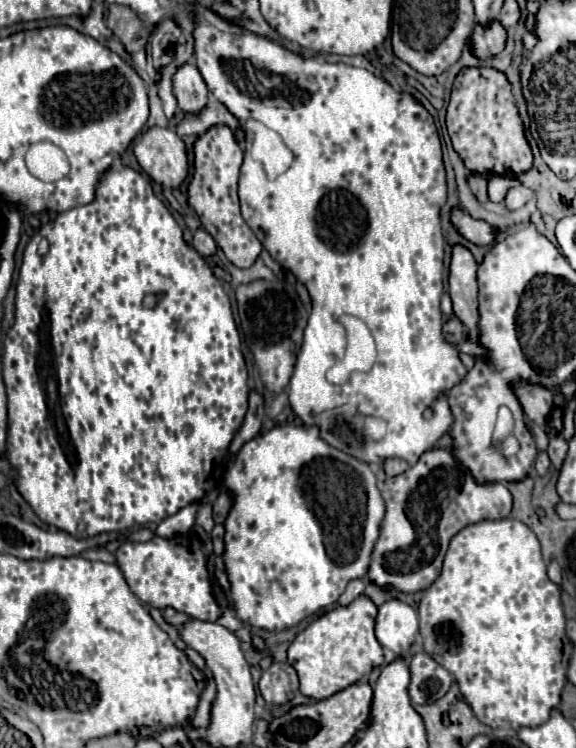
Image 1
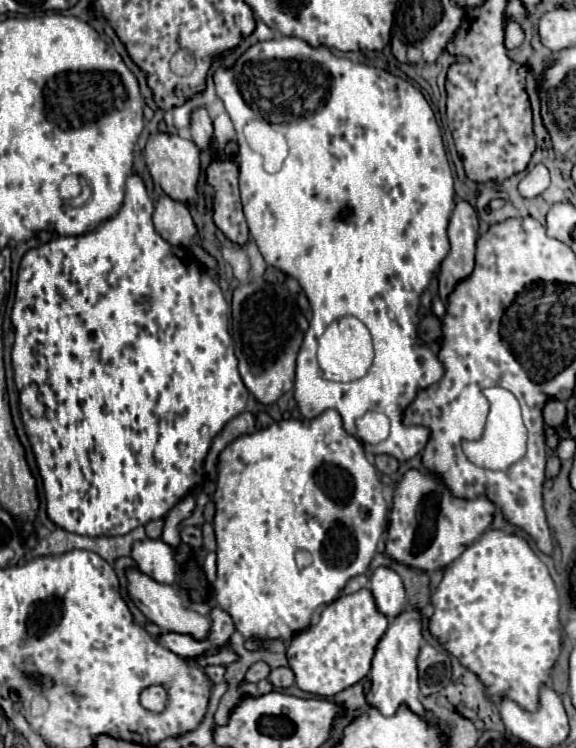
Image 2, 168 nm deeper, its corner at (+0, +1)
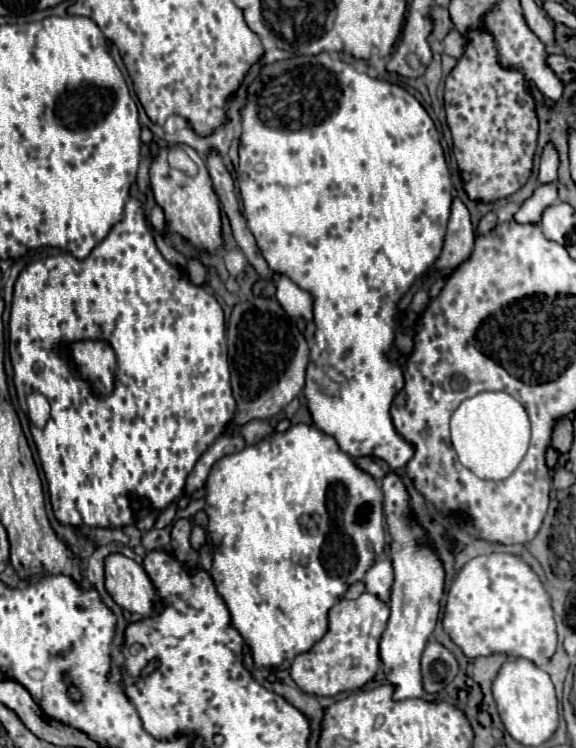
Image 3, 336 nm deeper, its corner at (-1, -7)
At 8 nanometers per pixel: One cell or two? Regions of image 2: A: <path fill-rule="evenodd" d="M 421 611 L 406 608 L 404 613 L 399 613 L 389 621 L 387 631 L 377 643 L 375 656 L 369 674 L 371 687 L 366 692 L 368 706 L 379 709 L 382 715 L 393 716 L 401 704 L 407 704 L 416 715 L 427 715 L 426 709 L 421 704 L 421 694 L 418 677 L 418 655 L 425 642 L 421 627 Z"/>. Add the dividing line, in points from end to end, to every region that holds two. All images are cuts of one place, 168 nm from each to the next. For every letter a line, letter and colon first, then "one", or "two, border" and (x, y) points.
A: one

